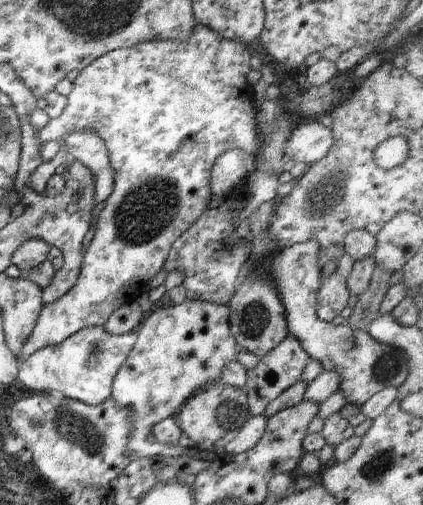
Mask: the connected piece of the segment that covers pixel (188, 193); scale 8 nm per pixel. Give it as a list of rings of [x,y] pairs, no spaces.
[[[197,23],[189,37],[181,41],[155,40],[143,42],[130,48],[119,48],[102,55],[80,71],[80,75],[72,82],[72,92],[66,97],[68,104],[65,106],[63,113],[59,117],[50,118],[49,123],[39,129],[37,137],[42,142],[56,142],[60,140],[63,142],[64,137],[70,133],[85,130],[95,132],[105,142],[109,151],[111,167],[114,169],[113,193],[110,193],[110,196],[105,200],[105,207],[94,219],[95,234],[83,255],[80,274],[75,285],[61,299],[43,306],[31,335],[26,343],[23,344],[21,352],[18,353],[20,362],[24,362],[32,353],[44,347],[60,344],[79,330],[86,327],[104,326],[109,316],[118,307],[137,301],[141,294],[148,291],[147,287],[151,278],[164,267],[173,242],[177,241],[177,238],[181,237],[201,217],[206,205],[209,203],[212,196],[210,177],[216,157],[233,148],[244,149],[254,157],[259,155],[258,149],[261,143],[261,135],[258,133],[258,123],[255,119],[256,113],[253,107],[253,86],[246,80],[246,74],[250,71],[249,61],[251,61],[252,56],[252,49],[249,46],[237,41],[223,39],[219,33]]]

